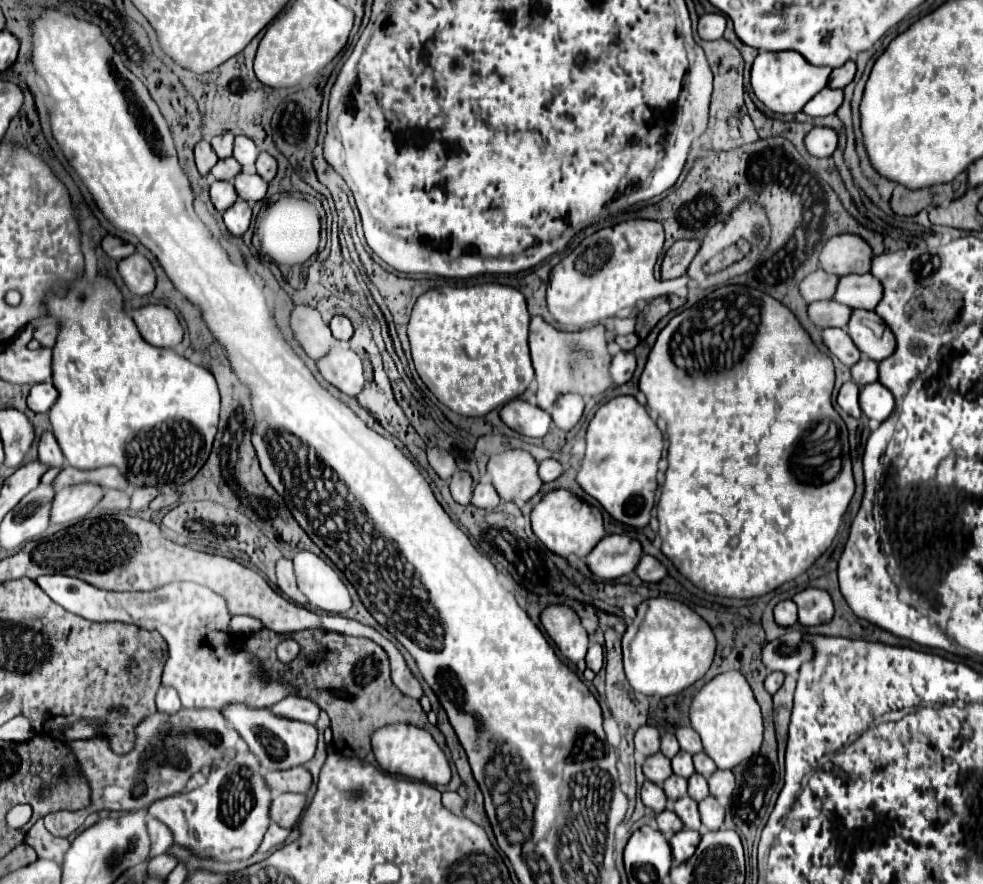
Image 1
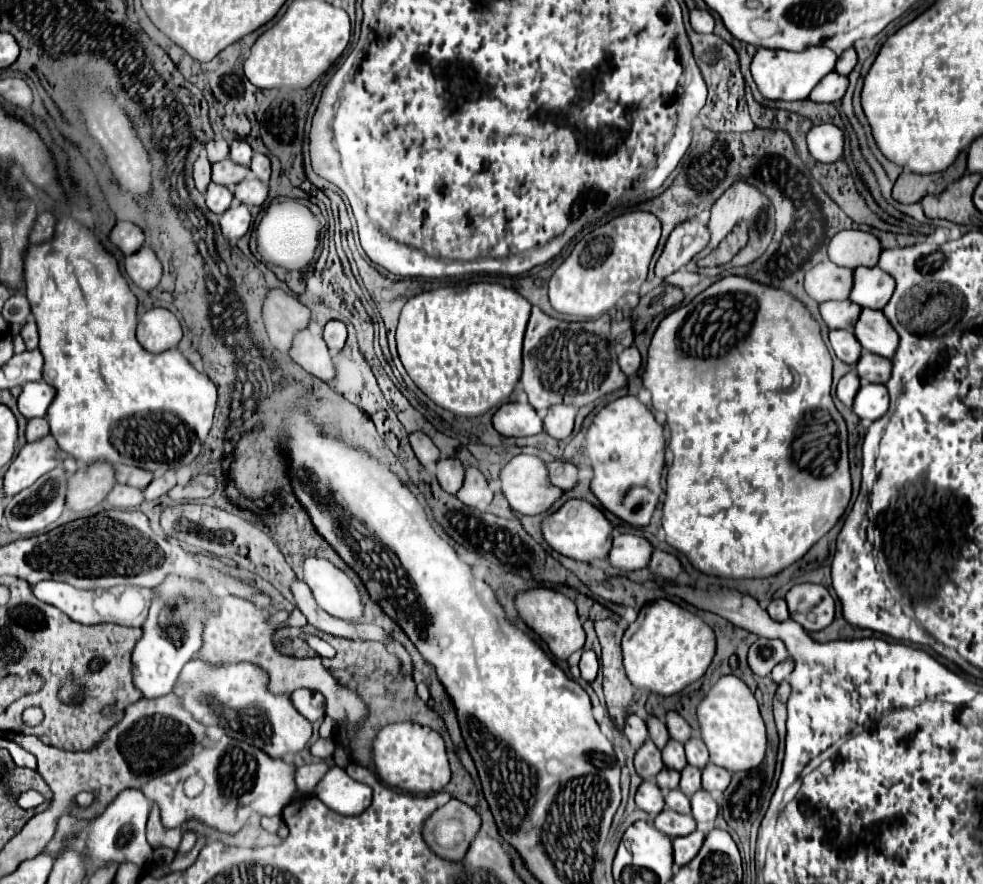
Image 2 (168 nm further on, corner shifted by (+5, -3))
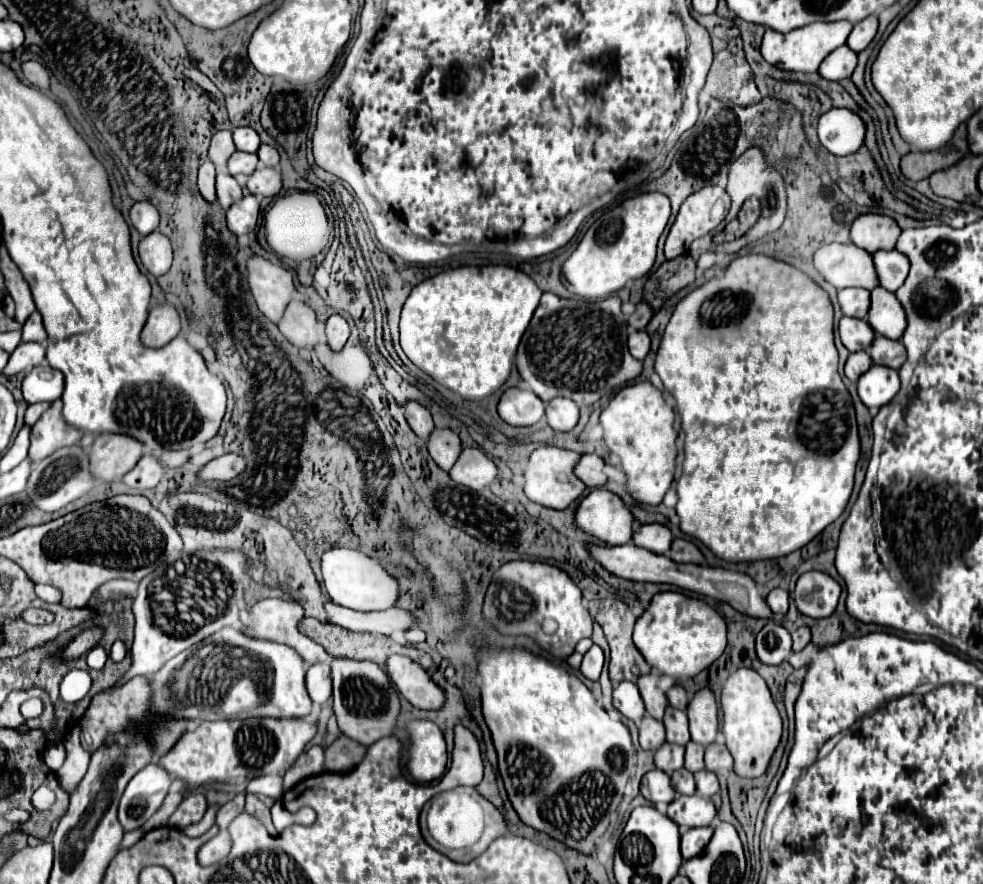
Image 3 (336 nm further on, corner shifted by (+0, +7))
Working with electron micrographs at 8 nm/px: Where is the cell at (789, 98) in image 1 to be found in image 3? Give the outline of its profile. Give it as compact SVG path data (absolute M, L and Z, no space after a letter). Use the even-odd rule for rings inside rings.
M836 21L836 23L810 23L806 27L794 29L790 33L778 33L774 29L766 29L764 41L762 41L762 57L780 69L786 71L818 71L820 63L828 53L832 53L836 47L844 45L848 35L852 31L850 21Z

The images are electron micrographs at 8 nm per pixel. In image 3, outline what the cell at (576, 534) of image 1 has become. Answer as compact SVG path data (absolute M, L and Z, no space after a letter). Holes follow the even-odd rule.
M594 489L584 497L576 511L576 523L606 545L626 545L634 533L634 515L618 495L606 489Z

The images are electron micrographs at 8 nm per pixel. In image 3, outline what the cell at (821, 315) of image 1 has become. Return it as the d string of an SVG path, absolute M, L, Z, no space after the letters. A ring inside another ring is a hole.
M842 289L838 293L838 301L840 301L844 315L864 319L868 309L870 309L870 291L866 291L866 289Z

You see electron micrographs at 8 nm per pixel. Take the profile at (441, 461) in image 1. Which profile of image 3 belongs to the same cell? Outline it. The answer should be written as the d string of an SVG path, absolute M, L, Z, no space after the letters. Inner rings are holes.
M408 399L404 403L404 417L408 421L408 425L412 427L412 431L422 437L422 439L428 439L428 435L432 433L434 429L434 423L432 423L432 415L426 407L422 407L418 401L412 401Z

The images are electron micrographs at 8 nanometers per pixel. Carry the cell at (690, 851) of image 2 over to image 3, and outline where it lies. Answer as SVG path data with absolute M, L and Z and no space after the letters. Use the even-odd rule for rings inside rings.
M698 827L698 829L686 829L682 833L680 839L680 851L684 859L696 857L698 853L702 853L702 849L708 845L710 837L712 837L712 827Z

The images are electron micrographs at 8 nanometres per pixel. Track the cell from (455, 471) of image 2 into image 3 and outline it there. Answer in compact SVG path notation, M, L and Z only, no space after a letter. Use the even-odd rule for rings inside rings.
M434 429L428 437L428 453L436 461L436 465L448 471L462 451L460 437L452 429Z

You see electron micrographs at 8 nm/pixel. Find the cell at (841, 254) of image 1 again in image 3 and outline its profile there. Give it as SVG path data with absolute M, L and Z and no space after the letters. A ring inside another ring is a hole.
M866 213L860 215L852 223L850 231L850 241L868 253L876 253L878 249L894 249L896 239L900 237L900 227L898 223L888 217L888 215L878 215L878 213Z

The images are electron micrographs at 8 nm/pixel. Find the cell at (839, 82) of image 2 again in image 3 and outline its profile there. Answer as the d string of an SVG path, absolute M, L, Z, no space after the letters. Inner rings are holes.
M842 45L834 53L830 53L826 61L822 61L818 73L830 81L840 81L850 77L854 67L856 67L856 53L848 45Z

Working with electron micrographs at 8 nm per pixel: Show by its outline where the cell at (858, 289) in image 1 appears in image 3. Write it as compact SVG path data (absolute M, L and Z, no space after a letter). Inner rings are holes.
M896 249L878 251L872 257L874 257L874 265L876 265L880 285L894 293L904 283L906 275L908 275L908 269L910 269L908 257L898 253Z

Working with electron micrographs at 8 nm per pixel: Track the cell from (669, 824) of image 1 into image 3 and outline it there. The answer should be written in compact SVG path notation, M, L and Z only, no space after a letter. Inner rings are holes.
M680 795L668 805L668 817L680 827L708 827L716 817L716 807L710 799Z

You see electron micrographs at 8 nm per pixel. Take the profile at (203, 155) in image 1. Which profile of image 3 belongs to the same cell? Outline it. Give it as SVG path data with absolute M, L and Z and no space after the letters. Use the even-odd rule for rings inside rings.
M206 161L200 171L198 171L198 189L200 189L200 195L208 201L208 203L214 203L216 201L216 191L214 191L214 163L212 161Z

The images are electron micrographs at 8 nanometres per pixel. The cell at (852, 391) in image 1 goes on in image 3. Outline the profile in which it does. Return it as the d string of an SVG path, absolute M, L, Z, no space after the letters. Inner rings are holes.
M856 351L856 353L850 353L848 361L846 361L846 367L844 367L844 373L850 381L858 381L858 377L862 373L866 373L868 369L872 367L872 361L870 361L870 355L866 351Z

